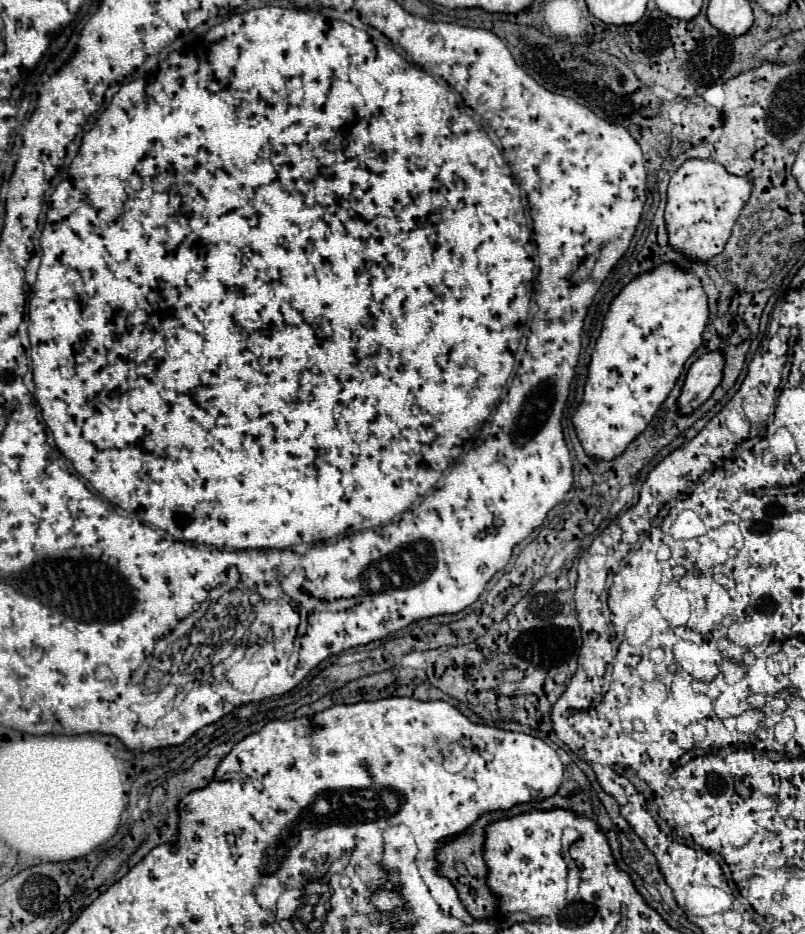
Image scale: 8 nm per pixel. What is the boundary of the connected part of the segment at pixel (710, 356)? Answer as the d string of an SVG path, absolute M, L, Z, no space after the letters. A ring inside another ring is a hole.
M707 352L701 358L697 358L687 370L681 396L677 398L679 414L691 414L695 408L699 408L721 384L721 372L721 352Z

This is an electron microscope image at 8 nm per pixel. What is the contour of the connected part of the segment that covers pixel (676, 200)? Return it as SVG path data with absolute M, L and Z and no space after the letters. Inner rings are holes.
M687 160L673 174L667 190L665 228L669 246L693 262L707 262L721 254L751 188L749 178L727 174L721 164L711 160Z

